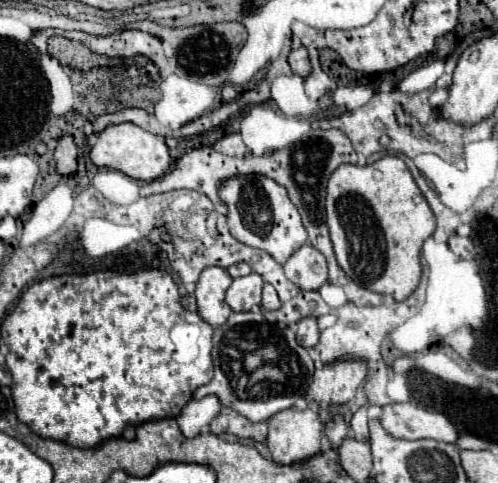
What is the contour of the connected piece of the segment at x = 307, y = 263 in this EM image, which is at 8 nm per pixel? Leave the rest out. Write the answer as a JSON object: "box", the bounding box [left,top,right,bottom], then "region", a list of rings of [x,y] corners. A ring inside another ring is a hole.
{"box":[284,243,328,289],"region":[[[306,243],[284,263],[284,273],[300,289],[320,289],[328,279],[326,257]]]}

